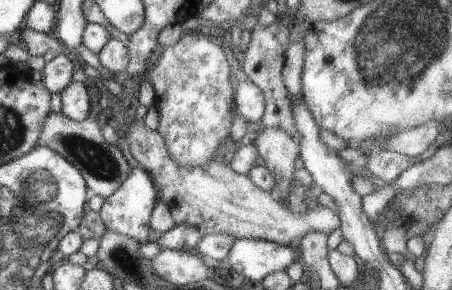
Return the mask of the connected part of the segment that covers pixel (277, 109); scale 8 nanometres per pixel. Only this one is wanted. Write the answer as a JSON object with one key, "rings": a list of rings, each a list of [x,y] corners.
{"rings":[[[258,22],[250,32],[250,41],[248,46],[243,49],[244,59],[239,65],[239,73],[249,82],[255,84],[261,89],[264,96],[264,113],[258,120],[260,127],[275,127],[289,133],[297,142],[299,142],[300,134],[294,125],[292,110],[290,108],[290,98],[286,93],[282,83],[282,66],[284,63],[284,54],[289,45],[287,36],[289,29],[282,26],[279,22],[273,22],[268,26],[262,26]]]}

